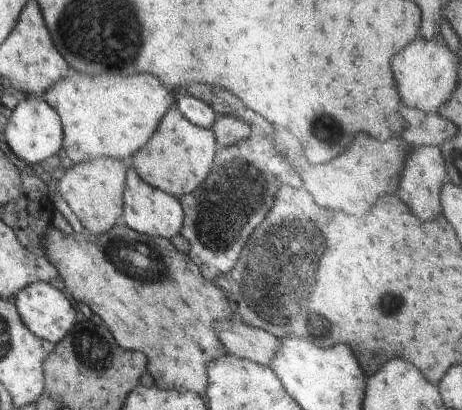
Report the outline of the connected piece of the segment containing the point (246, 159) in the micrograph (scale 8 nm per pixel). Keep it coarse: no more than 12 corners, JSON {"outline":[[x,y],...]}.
{"outline":[[258,135],[219,147],[182,201],[189,256],[215,283],[282,184],[300,177]]}

